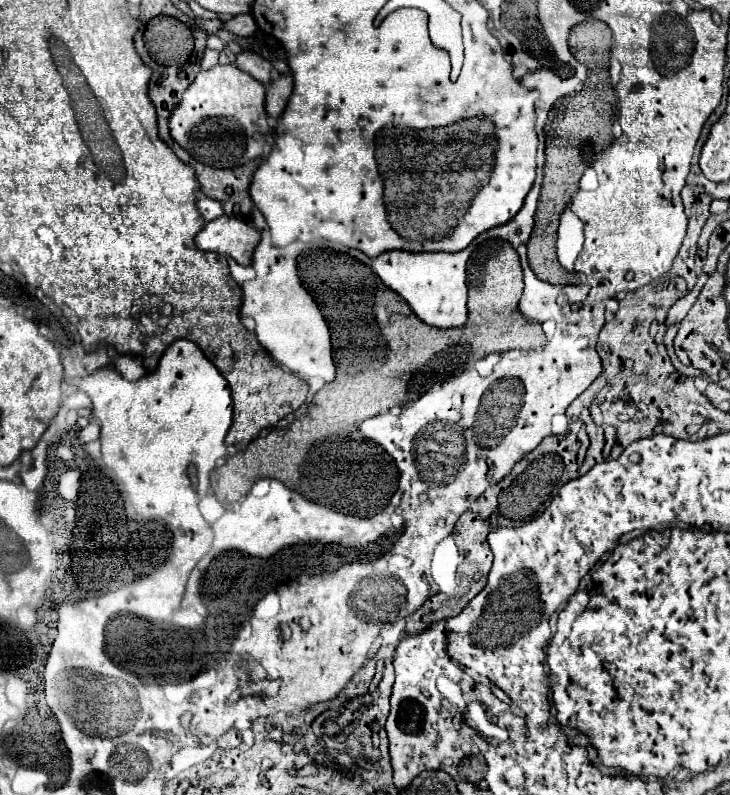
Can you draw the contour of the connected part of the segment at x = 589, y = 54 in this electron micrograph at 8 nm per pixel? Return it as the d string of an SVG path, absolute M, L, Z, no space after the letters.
M586 20L570 32L570 50L576 52L576 60L588 70L606 70L606 60L610 58L610 28L600 20Z

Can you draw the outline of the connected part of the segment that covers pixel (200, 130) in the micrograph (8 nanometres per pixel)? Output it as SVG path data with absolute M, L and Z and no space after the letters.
M234 64L214 66L210 70L202 70L196 80L188 86L178 106L172 110L168 118L170 136L200 164L212 168L234 168L242 166L258 156L262 156L262 148L266 144L266 134L270 132L266 116L264 116L264 84L238 70Z

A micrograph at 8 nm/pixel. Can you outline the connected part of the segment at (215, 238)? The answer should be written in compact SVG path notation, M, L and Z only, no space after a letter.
M220 216L210 222L196 234L196 248L202 252L216 252L234 258L238 264L250 264L252 248L258 244L260 234L244 220Z

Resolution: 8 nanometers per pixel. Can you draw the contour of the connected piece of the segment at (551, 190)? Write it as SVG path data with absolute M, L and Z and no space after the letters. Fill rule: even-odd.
M572 168L568 172L556 172L556 170L544 170L544 186L542 186L542 194L540 194L540 202L538 202L538 210L536 210L536 224L532 230L532 236L528 240L528 262L532 272L550 284L574 284L576 282L576 274L566 272L558 258L556 258L556 232L558 232L558 220L560 214L564 212L564 208L568 206L570 198L574 196L574 192L578 190L578 180L582 174L572 174Z

